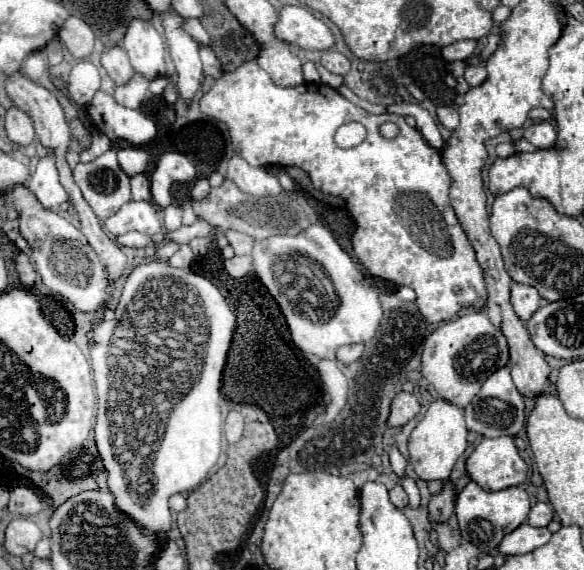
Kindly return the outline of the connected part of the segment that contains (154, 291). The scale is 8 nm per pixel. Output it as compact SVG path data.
M151 260L151 262L137 266L129 274L125 288L123 288L123 294L121 294L121 300L119 300L119 306L115 310L115 320L101 322L95 330L89 332L93 378L97 384L97 394L99 394L95 444L97 444L101 460L103 460L103 466L107 470L107 486L109 486L109 492L113 492L117 510L125 512L135 524L141 524L141 528L155 534L159 538L159 544L165 544L167 532L171 530L171 524L173 524L171 512L169 512L169 498L173 494L185 494L185 492L195 490L199 484L203 484L203 480L207 480L211 470L217 466L217 460L221 454L221 438L223 438L223 414L221 414L221 406L219 406L221 376L223 376L223 368L225 368L227 350L231 346L233 330L235 330L233 328L233 310L229 308L223 294L207 278L195 274L193 270L173 268L165 260Z

